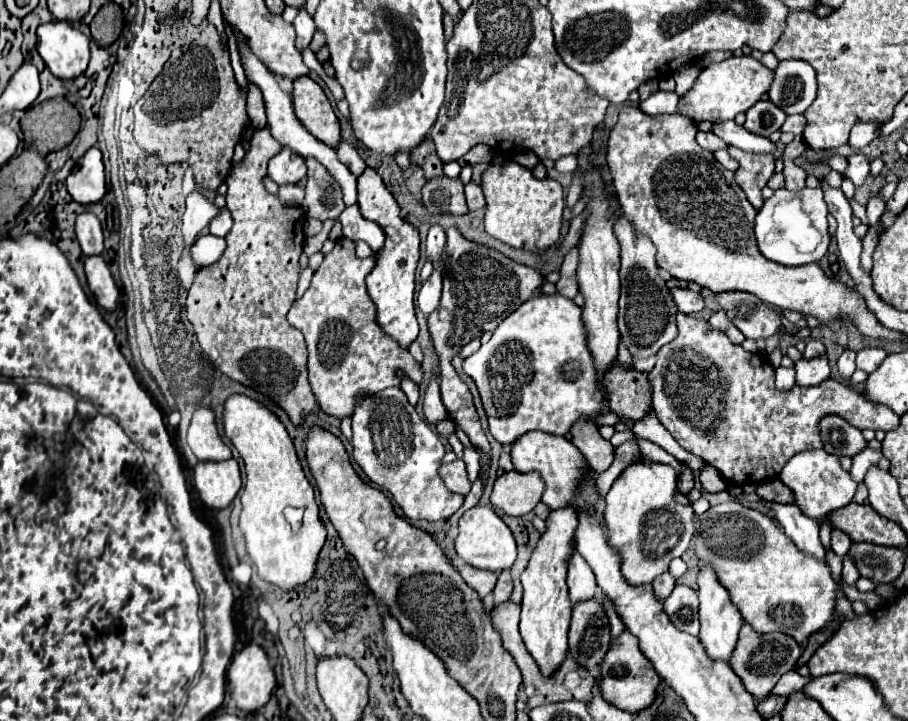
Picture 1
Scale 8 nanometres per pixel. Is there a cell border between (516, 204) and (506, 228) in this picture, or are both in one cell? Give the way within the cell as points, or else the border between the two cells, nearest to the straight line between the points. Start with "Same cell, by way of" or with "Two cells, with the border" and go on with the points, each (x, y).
Same cell, by way of (505, 216)

